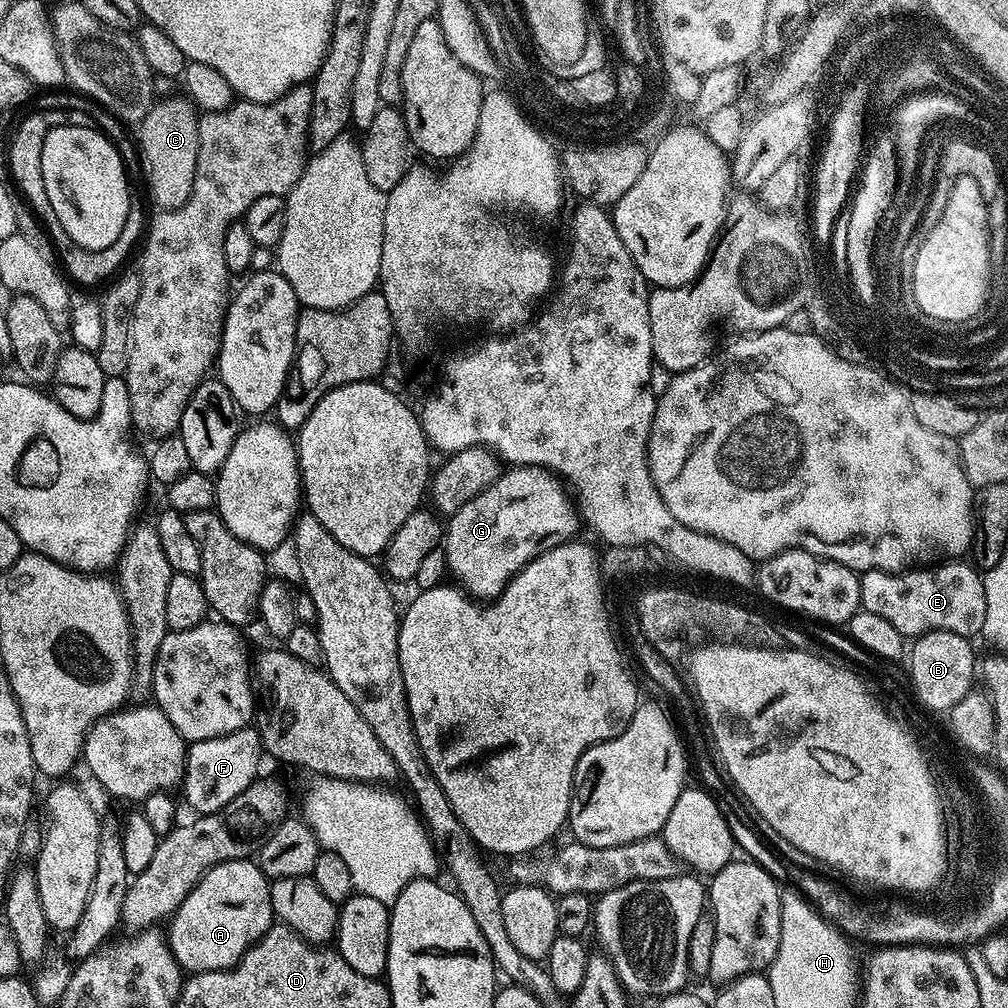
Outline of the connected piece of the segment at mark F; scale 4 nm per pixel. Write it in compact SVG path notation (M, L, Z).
M252 726L239 728L225 736L191 741L188 744L182 789L184 788L184 796L193 808L193 813L217 812L238 798L246 786L257 780L260 756L262 757L262 741L259 731Z

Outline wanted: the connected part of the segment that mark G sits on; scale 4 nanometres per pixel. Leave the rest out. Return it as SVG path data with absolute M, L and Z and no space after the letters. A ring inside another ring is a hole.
M539 466L509 467L501 471L499 478L486 486L486 490L470 498L466 506L447 517L446 527L442 532L442 547L451 579L456 579L457 581L453 581L469 597L480 602L491 602L502 595L505 586L528 565L529 560L543 552L549 552L559 544L569 543L580 524L582 528L582 516L561 477Z

